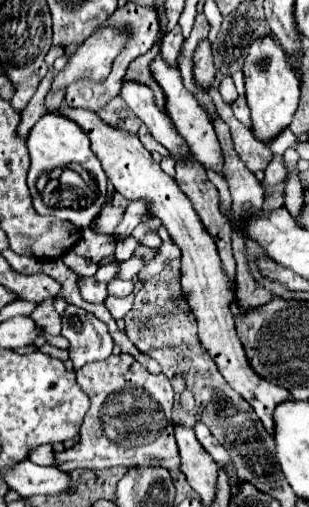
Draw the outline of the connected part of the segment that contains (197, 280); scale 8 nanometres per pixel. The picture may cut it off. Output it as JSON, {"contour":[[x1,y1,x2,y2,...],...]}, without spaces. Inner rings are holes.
{"contour":[[61,106,58,108,58,114,74,120,88,134,92,142,92,152,102,162,102,168,108,180,112,182,112,186,116,188,116,192,120,192,126,200,146,200,146,204,150,204,150,216,156,216,162,220,170,238,182,250,182,288,186,292,192,312,196,314,198,334,204,348,214,358,226,382,254,408,264,428,270,434,274,434,274,408,282,404,282,400,290,400,290,392,282,386,262,380,250,368,250,362,246,360,242,342,238,340,238,334,234,328,234,316,230,312,230,302,234,298,232,278,228,278,226,272,222,270,222,260,218,256,216,242,206,232,204,224,198,220,198,214,194,212,188,196,182,194,174,178,162,172,162,168,152,160,150,152,140,144,134,132,114,128,106,124,96,112,90,112,84,108]]}

